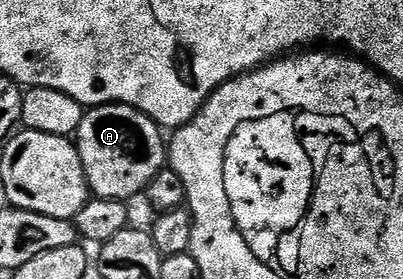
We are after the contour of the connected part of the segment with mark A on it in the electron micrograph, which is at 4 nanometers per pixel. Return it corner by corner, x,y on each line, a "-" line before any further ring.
99,104
97,108
88,108
84,113
82,118
82,126
76,131
74,137
74,143
78,154
80,155
80,161
82,162
82,170
86,174
88,179
88,187
90,189
91,195
93,197
102,200
123,200
125,202
131,201
131,196
136,196
147,189
149,182
154,179
161,168
165,167
166,164
166,136
164,140
165,133
162,131
159,124
156,124
149,118
146,114
142,114
137,108
132,108
128,104

